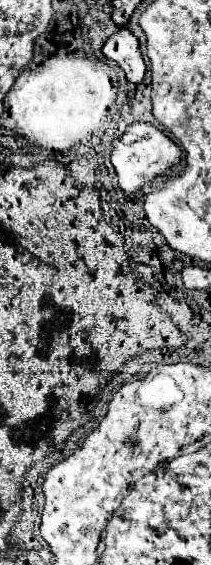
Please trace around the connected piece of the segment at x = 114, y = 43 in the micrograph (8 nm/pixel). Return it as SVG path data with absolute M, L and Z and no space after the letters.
M121 28L113 36L109 36L109 40L103 46L103 54L109 60L115 60L123 68L129 82L133 82L133 84L143 82L143 78L145 78L145 62L141 58L137 38L127 28Z

